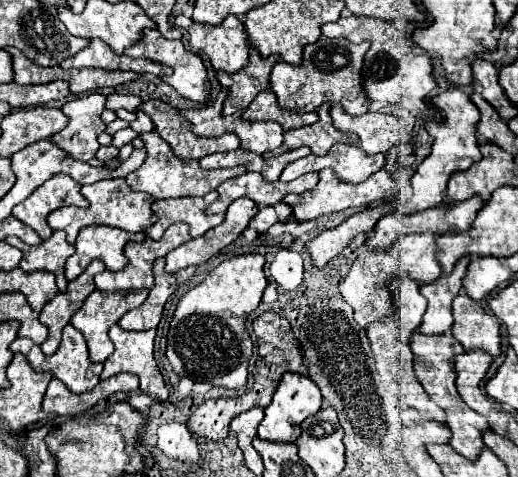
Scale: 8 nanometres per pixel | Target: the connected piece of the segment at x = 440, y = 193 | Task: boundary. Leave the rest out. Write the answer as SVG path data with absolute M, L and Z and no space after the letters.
M465 85L465 87L451 87L445 93L439 93L437 97L431 99L433 107L443 111L445 127L431 127L431 137L433 137L433 147L431 153L423 159L423 163L417 167L411 185L413 185L413 197L405 203L405 215L417 213L435 205L441 205L445 199L445 187L449 177L455 171L469 169L473 163L481 161L479 145L477 145L477 119L479 119L479 109L471 103L469 95L475 91L475 85Z

